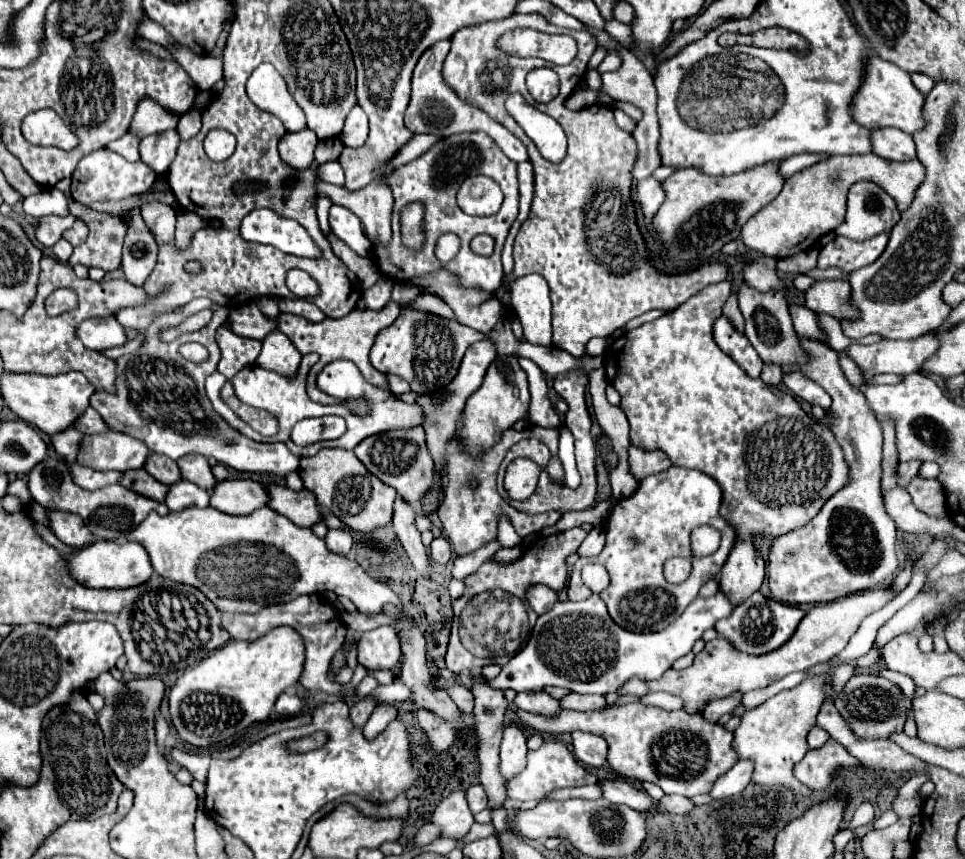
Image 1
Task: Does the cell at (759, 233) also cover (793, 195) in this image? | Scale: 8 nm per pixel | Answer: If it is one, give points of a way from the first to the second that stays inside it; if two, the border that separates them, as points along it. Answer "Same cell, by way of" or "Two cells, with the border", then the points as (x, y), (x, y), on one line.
Same cell, by way of (777, 233)

